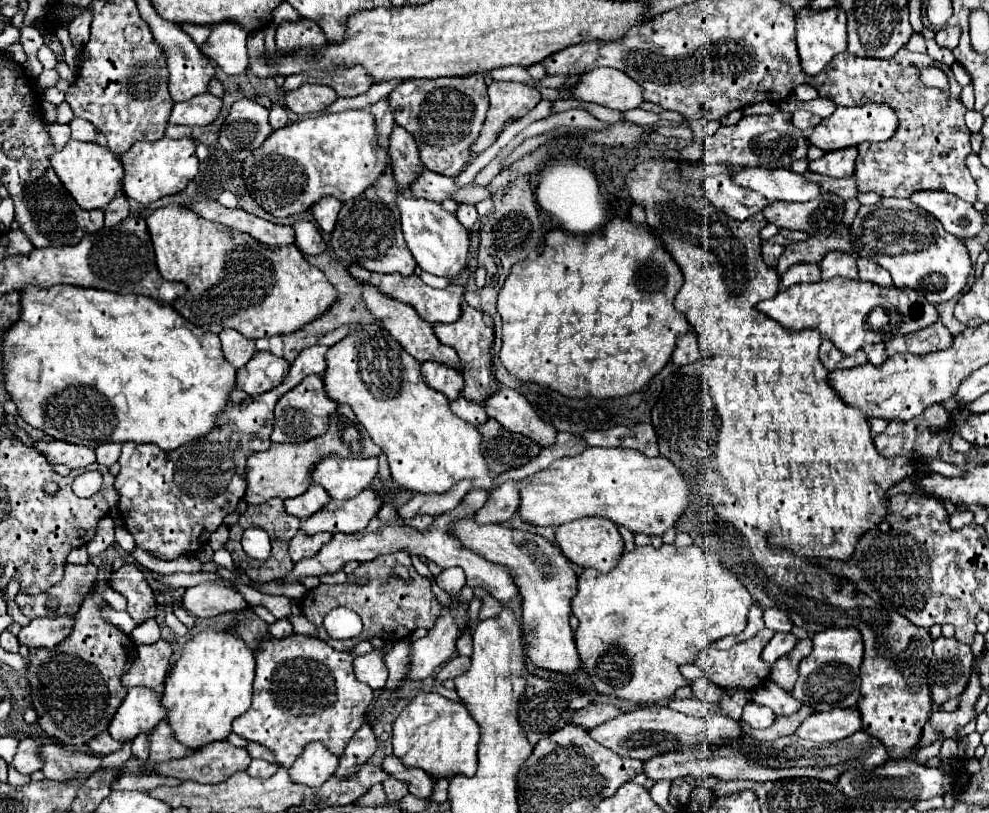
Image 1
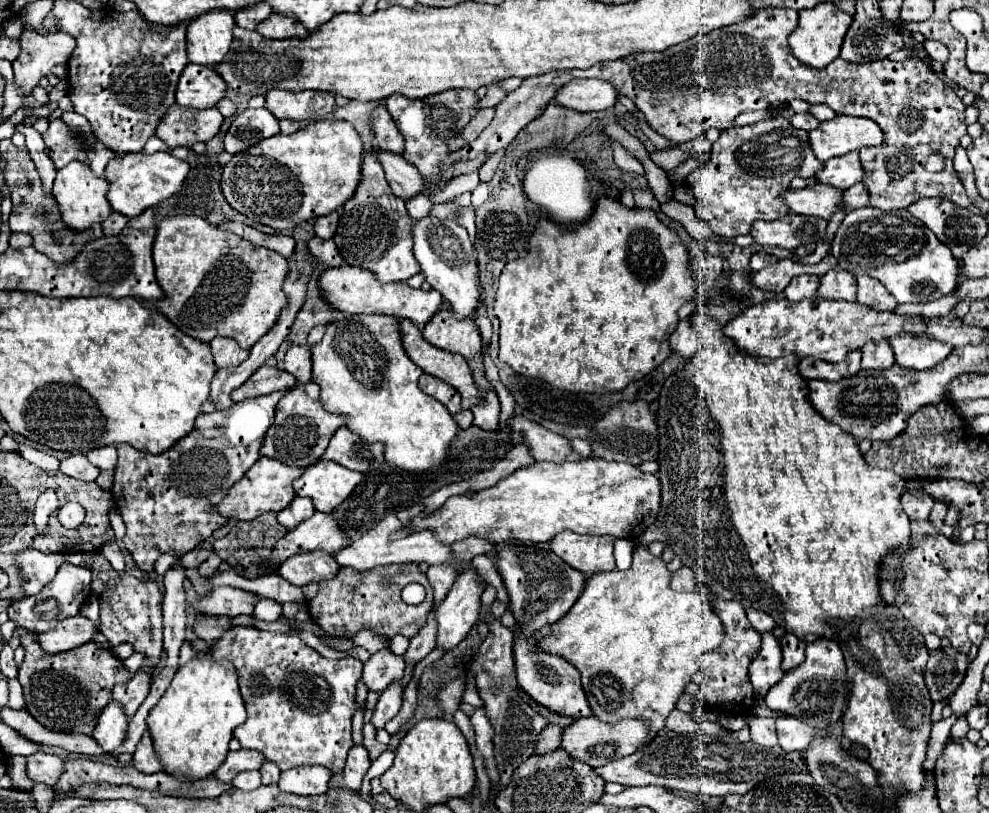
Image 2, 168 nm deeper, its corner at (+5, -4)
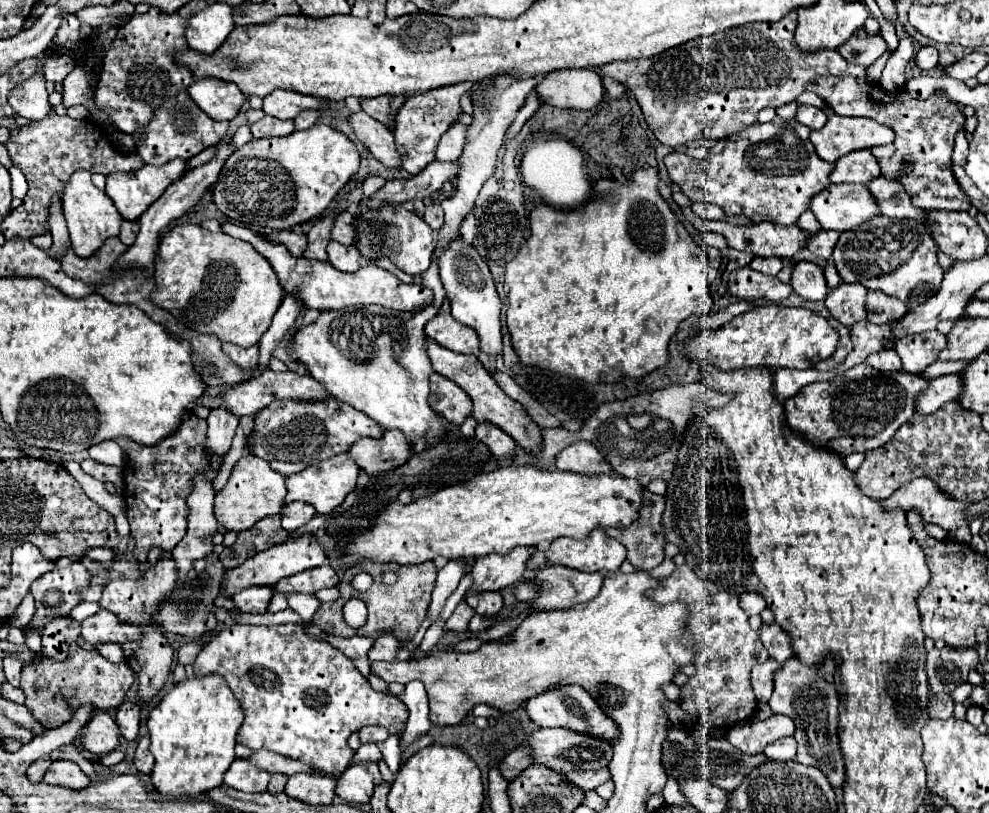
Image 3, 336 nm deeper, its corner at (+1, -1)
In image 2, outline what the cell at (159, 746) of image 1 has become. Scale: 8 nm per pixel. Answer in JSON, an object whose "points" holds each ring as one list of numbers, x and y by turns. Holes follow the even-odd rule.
{"points":[[148,731,142,735,142,739,140,739,140,743,138,743,132,757,134,757,134,767,140,773,158,773,158,771,162,771,162,765,160,765,158,757,152,749,152,737,150,737]]}

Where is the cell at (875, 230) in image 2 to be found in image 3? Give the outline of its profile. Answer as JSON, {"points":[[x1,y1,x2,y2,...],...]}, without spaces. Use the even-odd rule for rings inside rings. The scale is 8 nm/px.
{"points":[[880,214,854,230,846,230,840,234,832,258,842,282,860,282,866,288,882,290,906,302,908,308,926,304,928,298,938,292,944,274,942,266,938,264,936,242,932,240,928,228,914,218,894,220]]}

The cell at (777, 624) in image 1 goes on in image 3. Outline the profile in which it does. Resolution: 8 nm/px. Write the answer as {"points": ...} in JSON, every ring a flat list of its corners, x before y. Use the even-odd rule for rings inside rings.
{"points":[[748,592,748,594,742,594,742,608,746,610,748,616,754,616,754,614,760,614,764,608,766,608,766,602,754,594,754,592]]}

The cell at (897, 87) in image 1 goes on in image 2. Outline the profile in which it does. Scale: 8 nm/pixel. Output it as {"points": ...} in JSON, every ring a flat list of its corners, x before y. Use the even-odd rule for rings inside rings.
{"points":[[766,7,766,9,758,9,752,17,748,17,748,19,744,19,744,21,740,21,740,23,736,23,736,25,728,25,728,27,722,27,722,29,716,29,716,31,712,31,712,33,706,33,706,35,696,35,696,37,692,37,692,39,688,39,688,41,684,41,684,43,680,43,680,45,674,45,674,47,668,47,666,51,662,51,662,53,634,53,634,55,628,55,626,59,618,59,618,61,604,61,604,63,596,63,594,67,590,67,590,69,584,69,584,71,580,71,580,69,572,69,572,71,552,71,552,73,546,73,546,75,538,75,538,77,530,77,530,79,524,79,522,81,522,85,514,91,514,93,508,93,506,95,506,99,502,101,502,103,498,103,496,105,496,117,494,117,494,121,480,133,480,137,476,139,476,141,472,141,468,147,464,147,464,149,460,149,460,151,454,151,446,161,442,161,442,177,438,177,438,187,446,187,454,177,460,177,460,175,466,175,466,173,474,173,474,171,478,171,496,151,500,151,500,149,504,149,504,147,508,147,512,141,514,141,514,137,518,135,518,131,522,129,522,127,526,127,530,121,534,121,534,117,540,117,542,115,542,109,554,99,554,93,564,85,564,83,568,83,568,81,572,81,572,79,576,79,576,77,594,77,594,79,602,79,602,81,612,81,612,85,622,93,622,95,626,95,626,97,630,97,634,103,636,103,636,107,638,107,638,111,642,111,644,113,644,117,646,117,646,121,648,121,648,125,658,133,658,135,662,135,662,137,666,137,668,141,672,141,672,143,676,143,676,145,680,145,680,143,686,143,686,141,692,141,692,139,696,139,696,137,700,137,702,133,706,133,710,127,716,127,716,129,730,129,730,127,734,127,734,119,742,113,742,111,756,111,756,109,778,109,778,107,784,107,784,105,788,105,792,99,804,99,804,101,808,101,810,105,814,105,814,103,826,103,828,107,832,107,838,115,854,115,854,117,866,117,866,119,872,119,872,121,876,121,878,125,880,125,880,129,884,129,884,145,880,147,880,151,878,153,860,153,860,159,862,159,862,165,864,165,864,185,868,187,868,191,870,191,870,205,872,207,878,207,878,209,882,209,882,211,892,211,892,209,906,209,908,205,912,205,914,201,918,201,918,199,924,199,924,197,942,197,942,199,948,199,948,201,952,201,954,205,958,205,958,207,970,207,972,203,970,203,970,199,966,197,966,191,964,191,964,187,962,187,962,183,960,183,960,179,958,179,958,175,954,173,954,167,952,167,952,159,954,159,954,149,958,147,958,143,960,143,960,137,962,135,966,135,966,123,964,123,964,103,962,103,962,99,960,97,956,97,956,93,952,91,952,87,948,87,924,61,920,61,920,59,906,59,906,61,898,61,898,63,894,63,894,61,890,61,890,59,882,59,882,61,874,61,874,63,866,63,866,65,862,65,862,63,848,63,848,61,842,61,840,57,838,57,838,77,832,73,830,75,830,71,826,71,826,69,822,69,822,71,816,71,816,69,810,69,810,67,806,67,806,65,802,65,802,63,798,63,794,57,792,57,792,53,790,53,790,47,788,47,788,37,790,37,790,33,794,31,794,23,798,21,798,11,792,11,792,9,774,9,774,7]]}

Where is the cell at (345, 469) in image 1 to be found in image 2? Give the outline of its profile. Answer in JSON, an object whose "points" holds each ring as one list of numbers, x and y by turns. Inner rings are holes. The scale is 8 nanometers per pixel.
{"points":[[322,459,316,465,310,465,298,479,294,479,292,487,296,495,310,497,316,511,330,513,352,493,362,477,364,475,358,471,350,471,334,461]]}

